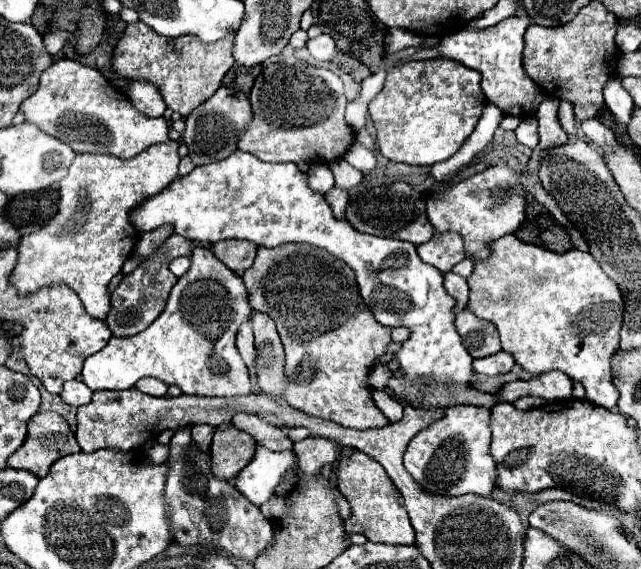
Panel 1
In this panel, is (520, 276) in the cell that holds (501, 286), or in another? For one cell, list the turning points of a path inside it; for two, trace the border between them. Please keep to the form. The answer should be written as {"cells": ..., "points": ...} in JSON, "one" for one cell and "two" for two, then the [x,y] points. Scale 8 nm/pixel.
{"cells":"one","points":[[510,278]]}

